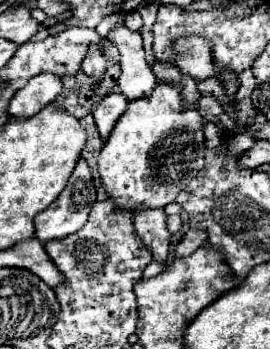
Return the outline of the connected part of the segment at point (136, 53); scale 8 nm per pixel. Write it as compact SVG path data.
M119 24L109 30L107 40L111 40L121 54L119 92L123 92L129 100L151 94L157 78L145 60L141 34L129 30L125 24Z

